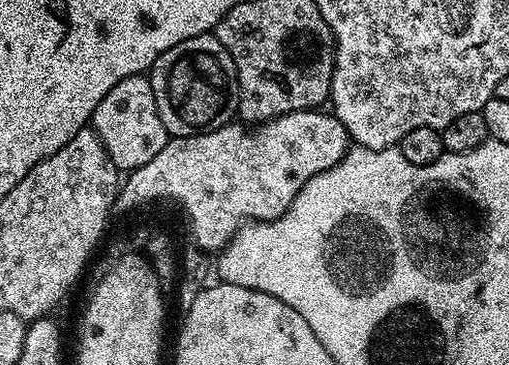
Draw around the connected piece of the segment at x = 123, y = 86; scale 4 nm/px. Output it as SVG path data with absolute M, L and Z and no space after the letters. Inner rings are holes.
M145 75L128 77L115 83L115 87L111 87L111 91L99 99L99 107L95 107L93 112L91 128L99 135L107 155L121 171L132 171L143 167L143 163L151 163L151 159L163 151L170 138L163 127L163 119L159 119L155 91Z

